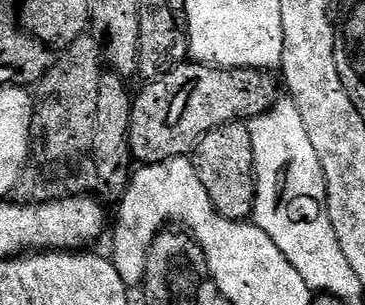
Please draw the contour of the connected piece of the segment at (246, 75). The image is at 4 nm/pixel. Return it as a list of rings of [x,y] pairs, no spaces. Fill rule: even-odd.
[[[186,63],[177,65],[168,73],[160,74],[149,86],[133,99],[133,123],[131,126],[131,148],[134,158],[146,165],[163,163],[167,159],[189,157],[208,133],[230,123],[245,123],[272,109],[279,100],[279,81],[269,71],[260,69],[219,69],[216,65]]]

